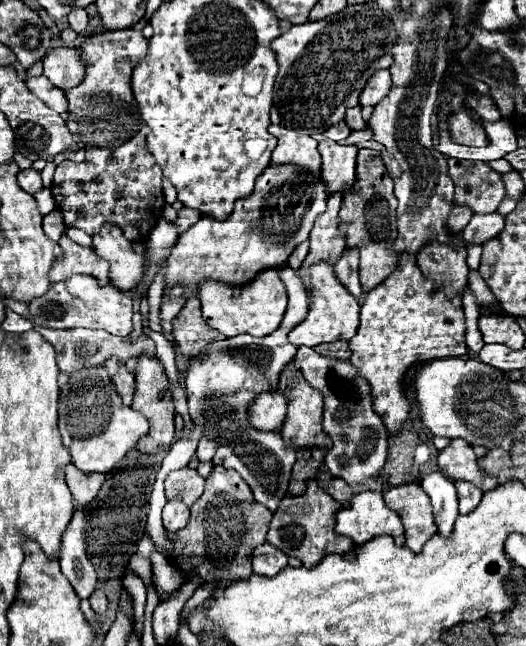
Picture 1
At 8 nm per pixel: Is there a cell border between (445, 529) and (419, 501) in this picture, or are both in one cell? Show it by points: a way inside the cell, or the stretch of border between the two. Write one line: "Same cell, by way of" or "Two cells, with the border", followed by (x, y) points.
Two cells, with the border (419, 481), (423, 490), (425, 490), (430, 498), (438, 533)

